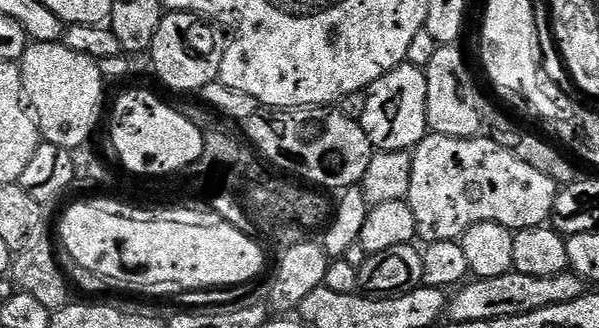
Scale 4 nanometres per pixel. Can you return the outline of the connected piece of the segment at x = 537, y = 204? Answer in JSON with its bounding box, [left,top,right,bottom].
[406,134,558,244]

